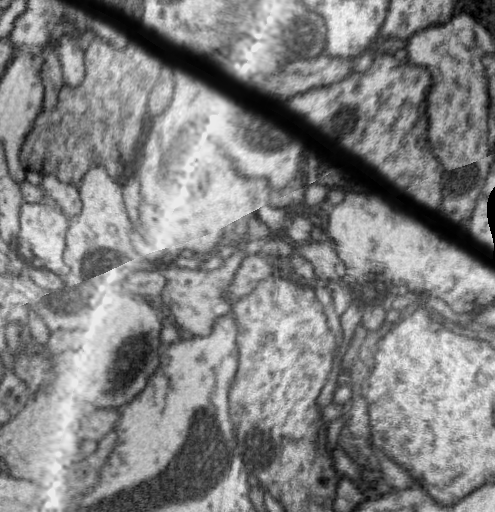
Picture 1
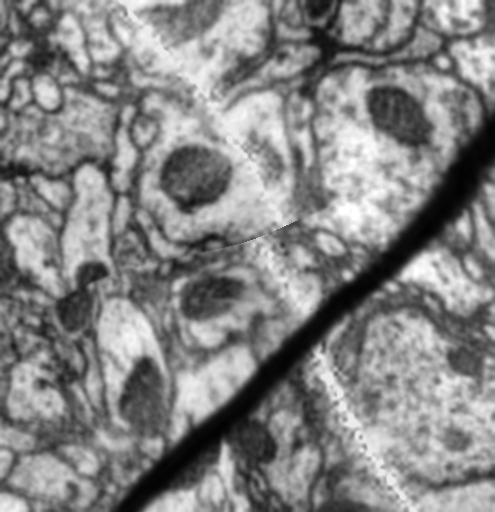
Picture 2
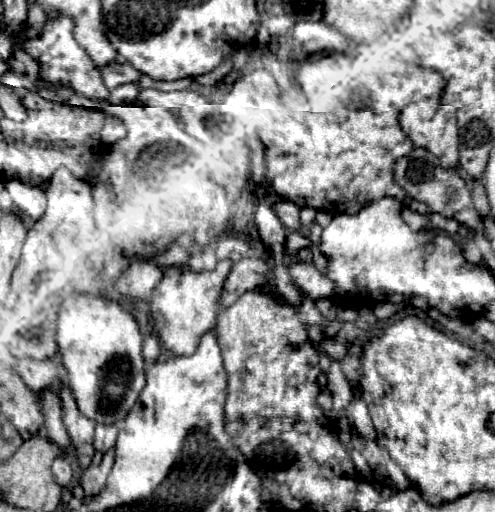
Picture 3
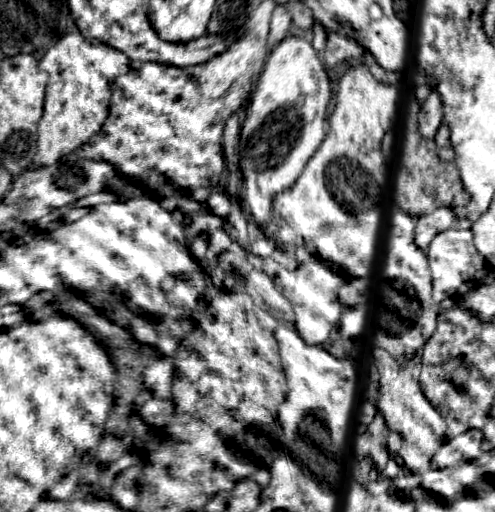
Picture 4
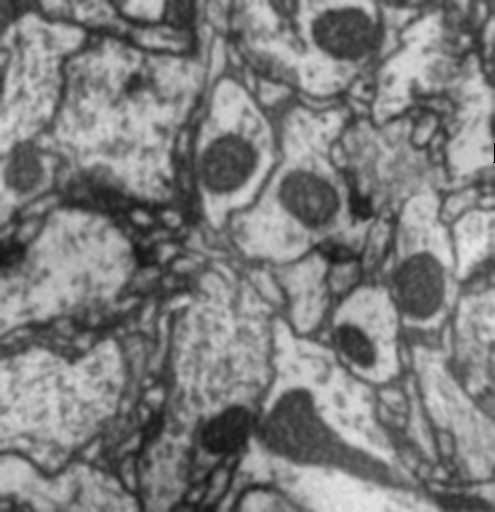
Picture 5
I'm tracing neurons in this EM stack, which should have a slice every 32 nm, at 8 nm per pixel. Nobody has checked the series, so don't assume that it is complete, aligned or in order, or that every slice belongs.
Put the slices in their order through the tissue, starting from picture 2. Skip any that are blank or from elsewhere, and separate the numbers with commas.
2, 3, 1, 5, 4

